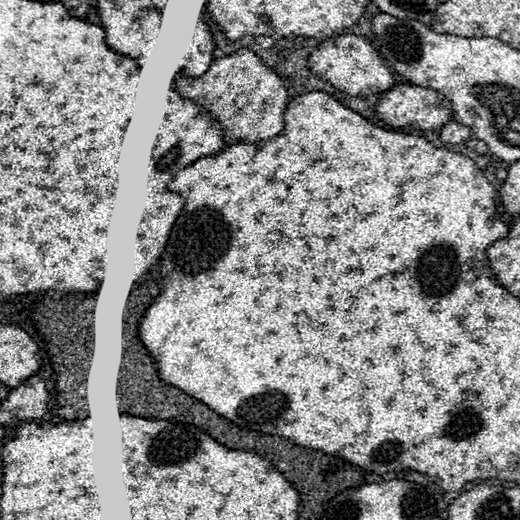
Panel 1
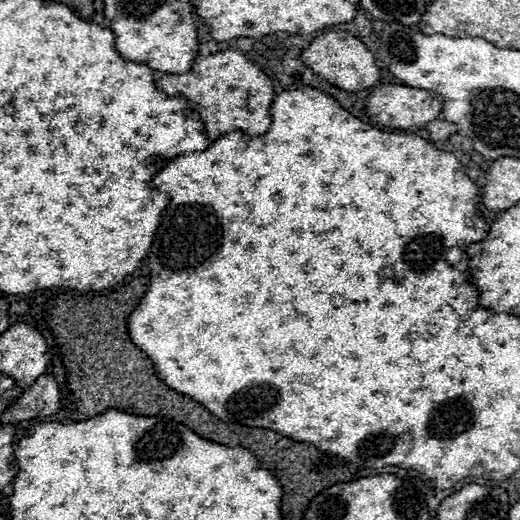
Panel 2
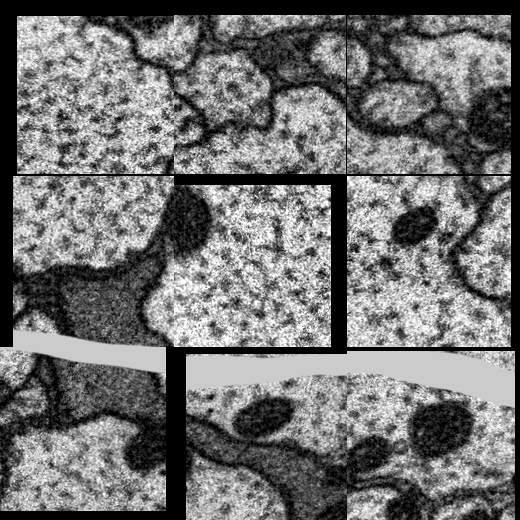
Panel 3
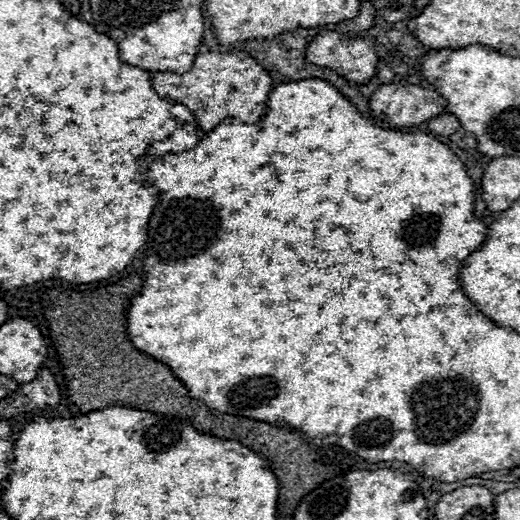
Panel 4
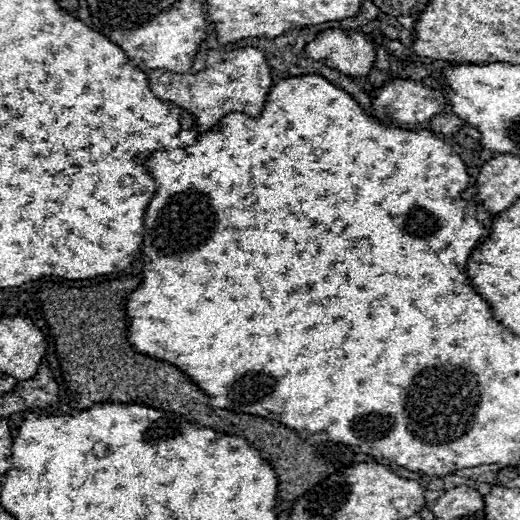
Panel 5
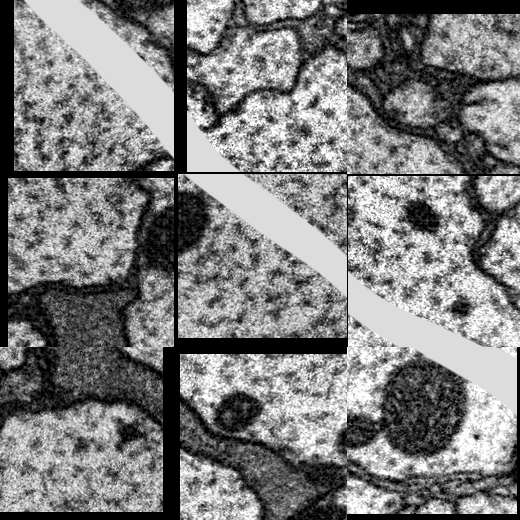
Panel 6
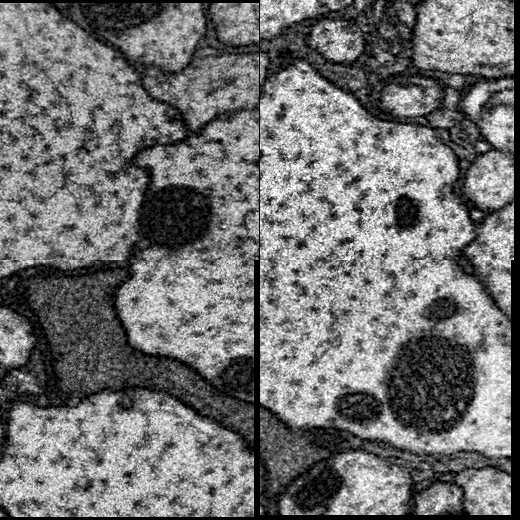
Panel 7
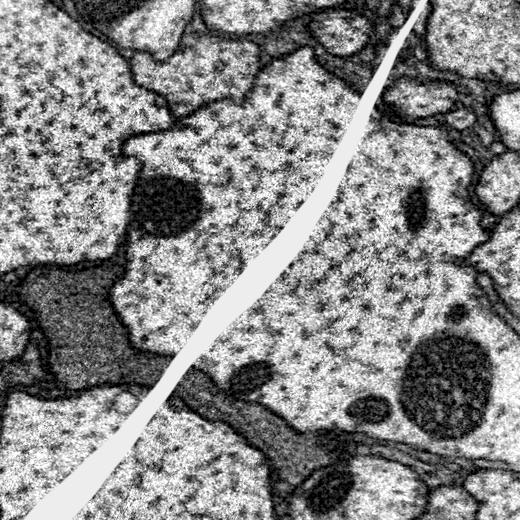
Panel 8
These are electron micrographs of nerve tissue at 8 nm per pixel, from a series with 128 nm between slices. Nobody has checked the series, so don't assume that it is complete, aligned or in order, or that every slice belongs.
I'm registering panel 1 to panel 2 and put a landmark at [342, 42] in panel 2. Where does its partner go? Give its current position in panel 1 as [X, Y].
[352, 43]

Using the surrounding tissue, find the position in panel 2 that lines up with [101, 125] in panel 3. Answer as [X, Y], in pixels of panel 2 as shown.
[82, 129]

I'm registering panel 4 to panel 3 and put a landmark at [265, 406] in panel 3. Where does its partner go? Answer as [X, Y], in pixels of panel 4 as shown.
[255, 386]

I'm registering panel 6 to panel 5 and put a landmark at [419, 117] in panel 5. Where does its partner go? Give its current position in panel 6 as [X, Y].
[423, 125]

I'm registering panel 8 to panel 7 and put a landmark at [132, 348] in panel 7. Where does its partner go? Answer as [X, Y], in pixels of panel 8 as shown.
[132, 347]

